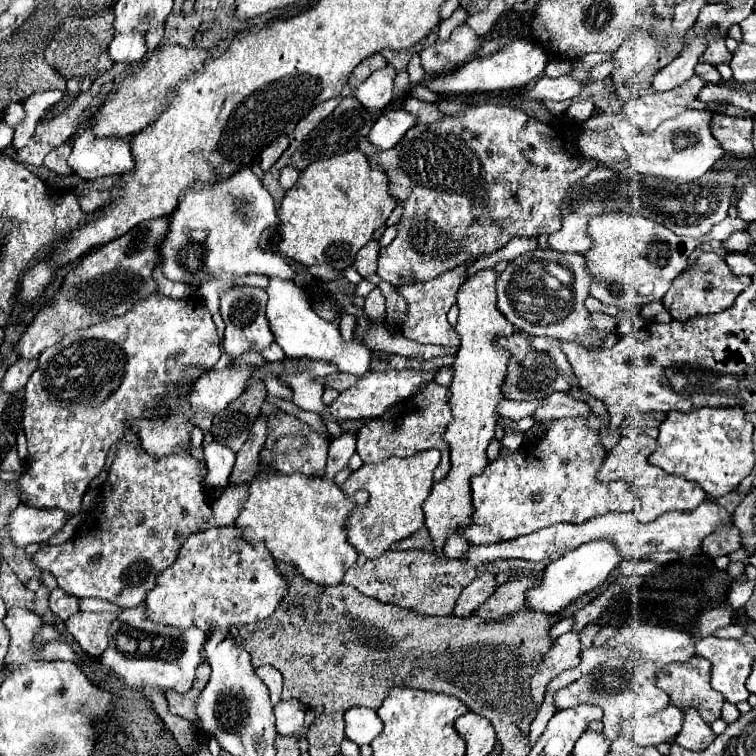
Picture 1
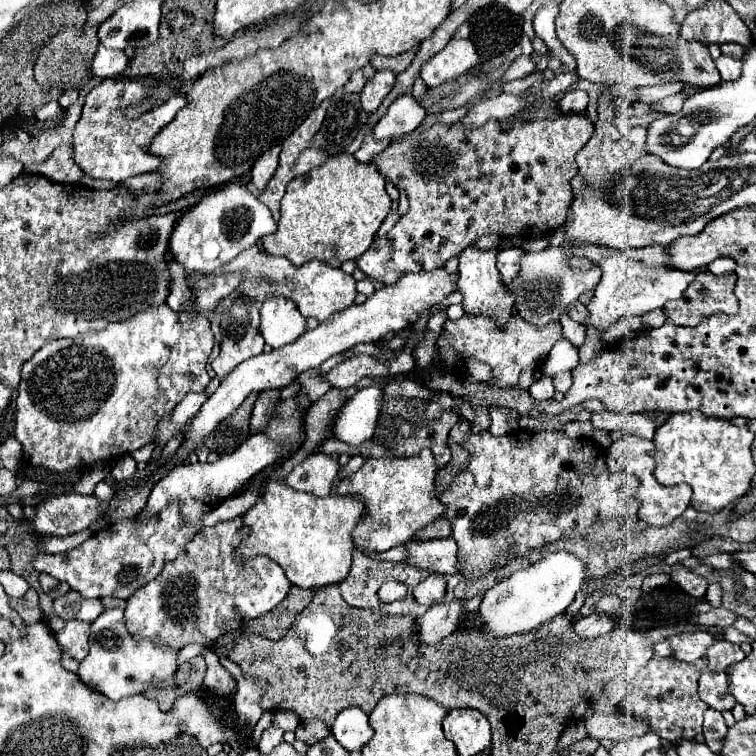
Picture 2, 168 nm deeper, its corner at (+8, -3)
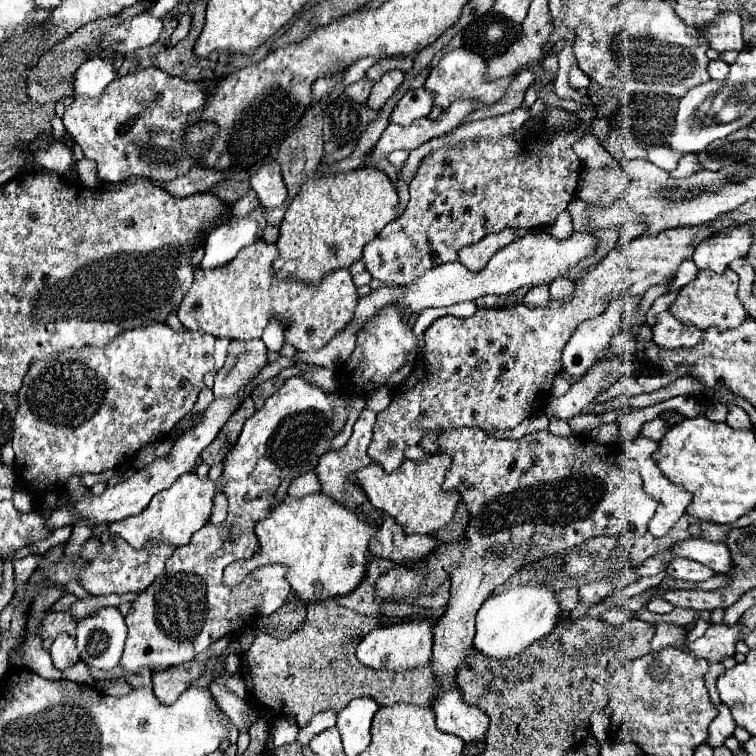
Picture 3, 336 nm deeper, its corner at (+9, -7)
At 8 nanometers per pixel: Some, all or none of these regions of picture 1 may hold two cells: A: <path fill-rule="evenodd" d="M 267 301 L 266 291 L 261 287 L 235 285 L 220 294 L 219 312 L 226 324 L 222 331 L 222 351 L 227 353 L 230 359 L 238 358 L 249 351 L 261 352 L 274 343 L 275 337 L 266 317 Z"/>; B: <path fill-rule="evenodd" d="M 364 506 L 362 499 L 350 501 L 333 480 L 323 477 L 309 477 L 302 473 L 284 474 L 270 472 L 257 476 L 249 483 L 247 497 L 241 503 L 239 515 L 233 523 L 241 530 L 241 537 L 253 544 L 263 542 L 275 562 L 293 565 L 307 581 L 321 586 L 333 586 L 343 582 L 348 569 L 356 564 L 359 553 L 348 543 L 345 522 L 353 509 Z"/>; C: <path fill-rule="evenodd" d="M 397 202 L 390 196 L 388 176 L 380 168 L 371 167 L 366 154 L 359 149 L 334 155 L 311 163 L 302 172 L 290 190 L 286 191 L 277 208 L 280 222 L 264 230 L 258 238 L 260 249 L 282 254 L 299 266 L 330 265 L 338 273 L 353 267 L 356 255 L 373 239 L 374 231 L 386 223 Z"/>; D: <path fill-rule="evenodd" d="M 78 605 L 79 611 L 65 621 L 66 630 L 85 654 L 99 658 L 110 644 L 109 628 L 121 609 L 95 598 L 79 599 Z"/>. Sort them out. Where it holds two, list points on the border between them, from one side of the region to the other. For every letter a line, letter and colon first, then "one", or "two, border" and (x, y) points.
A: one
B: one
C: one
D: two, border (79, 610), (114, 611), (117, 614)

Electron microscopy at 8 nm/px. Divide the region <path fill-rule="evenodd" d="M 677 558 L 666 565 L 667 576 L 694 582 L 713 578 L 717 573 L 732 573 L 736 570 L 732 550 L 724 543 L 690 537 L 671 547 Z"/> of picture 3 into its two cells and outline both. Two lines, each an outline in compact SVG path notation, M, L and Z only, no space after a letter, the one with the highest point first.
M690 537L679 545L671 547L671 551L681 559L701 562L714 572L732 573L737 568L730 547L724 543L703 540L701 537Z
M677 557L673 562L666 565L667 576L694 582L695 584L707 581L713 578L718 572L711 570L709 566L703 563L691 561L689 559Z

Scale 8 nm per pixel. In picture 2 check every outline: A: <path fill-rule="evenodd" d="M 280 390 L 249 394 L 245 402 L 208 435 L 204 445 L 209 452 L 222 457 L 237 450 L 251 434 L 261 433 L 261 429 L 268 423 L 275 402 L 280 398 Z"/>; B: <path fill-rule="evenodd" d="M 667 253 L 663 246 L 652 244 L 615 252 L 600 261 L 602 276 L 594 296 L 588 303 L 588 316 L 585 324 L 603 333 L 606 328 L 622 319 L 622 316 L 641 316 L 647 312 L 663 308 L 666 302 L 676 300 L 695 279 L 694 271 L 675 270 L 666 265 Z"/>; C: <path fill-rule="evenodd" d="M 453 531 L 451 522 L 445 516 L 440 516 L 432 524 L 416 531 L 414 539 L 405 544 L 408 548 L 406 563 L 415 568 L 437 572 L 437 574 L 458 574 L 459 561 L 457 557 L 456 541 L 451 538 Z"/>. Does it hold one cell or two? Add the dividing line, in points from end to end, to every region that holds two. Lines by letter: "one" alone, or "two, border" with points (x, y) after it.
A: two, border (258, 393), (252, 406), (248, 425), (251, 433)
B: one
C: two, border (450, 537), (432, 538), (414, 539)

